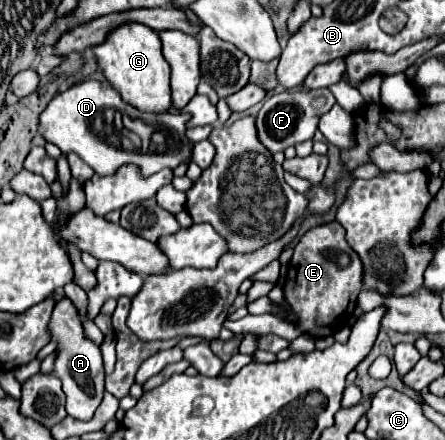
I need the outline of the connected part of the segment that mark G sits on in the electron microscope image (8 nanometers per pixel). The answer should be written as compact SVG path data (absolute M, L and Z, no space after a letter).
M125 23L113 29L109 37L97 47L93 47L97 57L97 65L101 67L103 75L111 83L117 93L141 111L151 113L165 113L171 107L171 87L169 77L171 69L161 51L161 39L157 31L141 25L141 23Z

